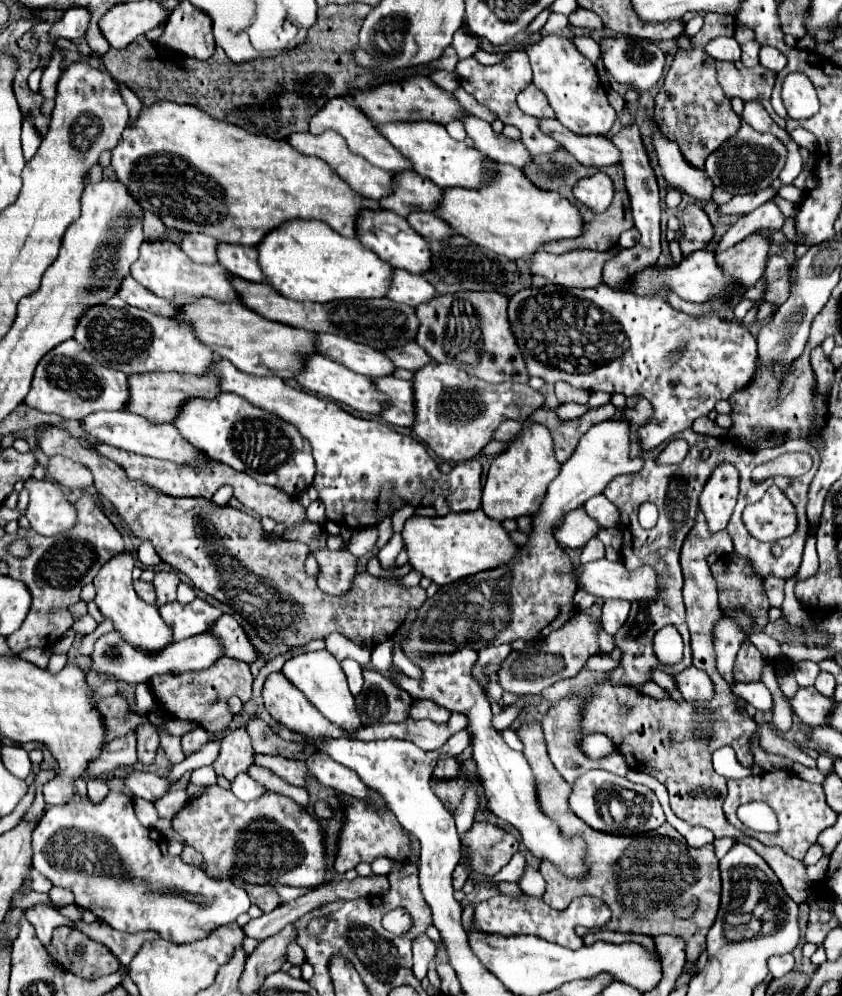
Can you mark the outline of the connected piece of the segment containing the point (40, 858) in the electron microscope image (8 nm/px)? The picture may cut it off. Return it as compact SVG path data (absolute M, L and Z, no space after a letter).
M78 791L74 793L74 797L66 803L66 805L56 805L56 807L48 807L44 811L44 817L40 821L40 825L36 827L34 835L32 835L32 847L34 847L34 869L40 871L44 877L48 877L52 881L52 885L60 885L60 887L68 887L74 897L76 897L76 905L86 909L86 911L92 911L100 921L104 921L106 925L110 925L112 929L116 931L122 931L122 933L136 933L136 931L156 931L162 939L170 941L170 943L192 943L196 939L202 939L206 935L210 935L214 929L222 927L222 925L228 925L232 921L236 921L236 917L240 913L246 913L248 907L250 907L250 899L248 899L248 893L242 889L242 887L236 887L230 879L212 879L208 877L200 867L194 867L194 865L188 865L184 863L180 857L172 857L166 849L166 839L162 839L162 833L158 831L152 831L152 829L146 829L144 825L140 825L140 821L136 819L134 815L134 809L132 809L132 799L126 797L124 793L108 793L104 801L100 803L92 803L88 797L80 795Z

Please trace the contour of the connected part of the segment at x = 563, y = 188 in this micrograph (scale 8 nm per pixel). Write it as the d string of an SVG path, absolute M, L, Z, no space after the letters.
M560 149L560 153L552 153L552 157L532 157L532 165L524 167L524 173L536 187L544 191L556 191L572 203L578 203L572 195L574 183L598 171L600 169L596 167L580 165L566 149Z

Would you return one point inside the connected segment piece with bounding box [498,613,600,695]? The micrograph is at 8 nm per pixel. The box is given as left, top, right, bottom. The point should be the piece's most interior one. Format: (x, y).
(563, 654)

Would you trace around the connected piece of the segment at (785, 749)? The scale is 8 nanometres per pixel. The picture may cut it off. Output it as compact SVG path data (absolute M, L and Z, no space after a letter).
M762 725L760 727L760 741L762 741L764 749L768 749L768 753L790 757L792 761L802 763L804 767L816 767L816 759L808 757L802 749L798 749L798 745L782 739L778 733L772 733L772 725Z

